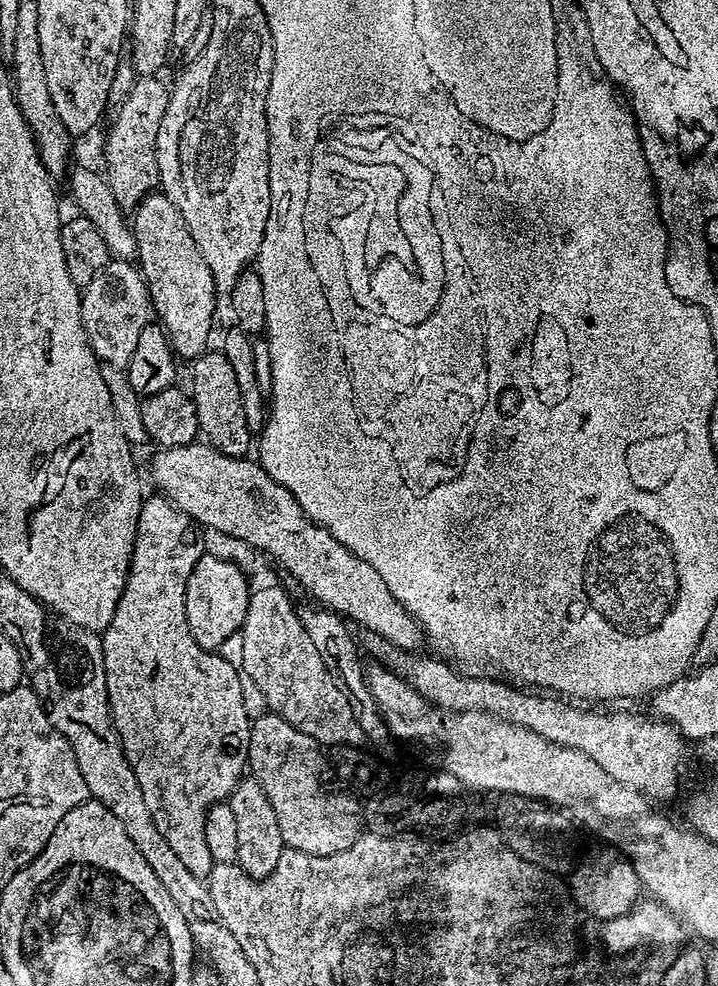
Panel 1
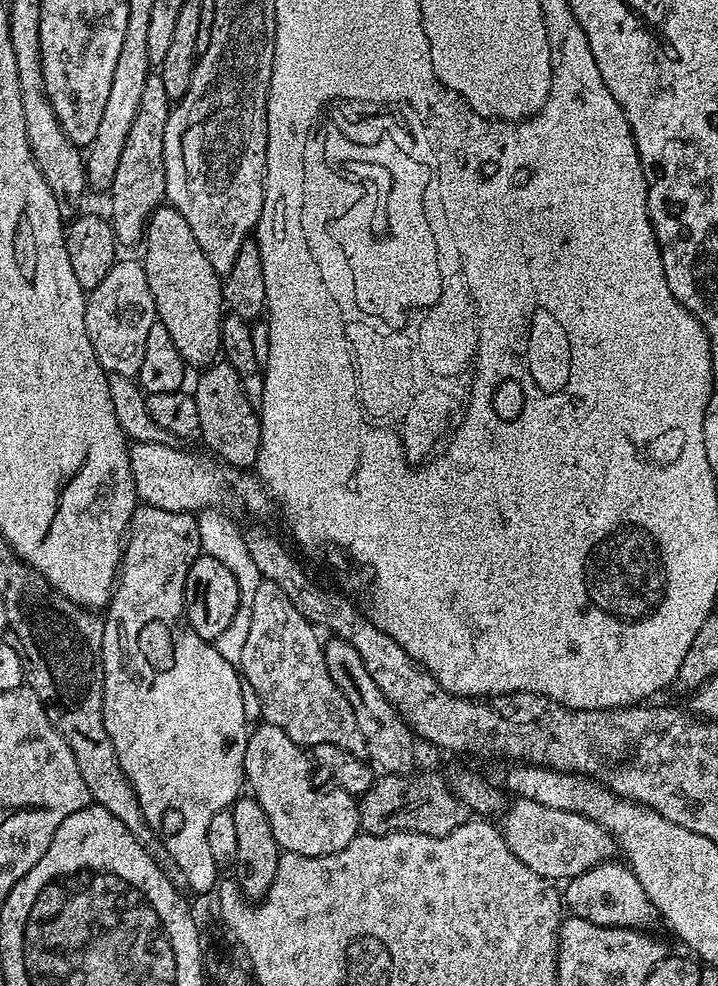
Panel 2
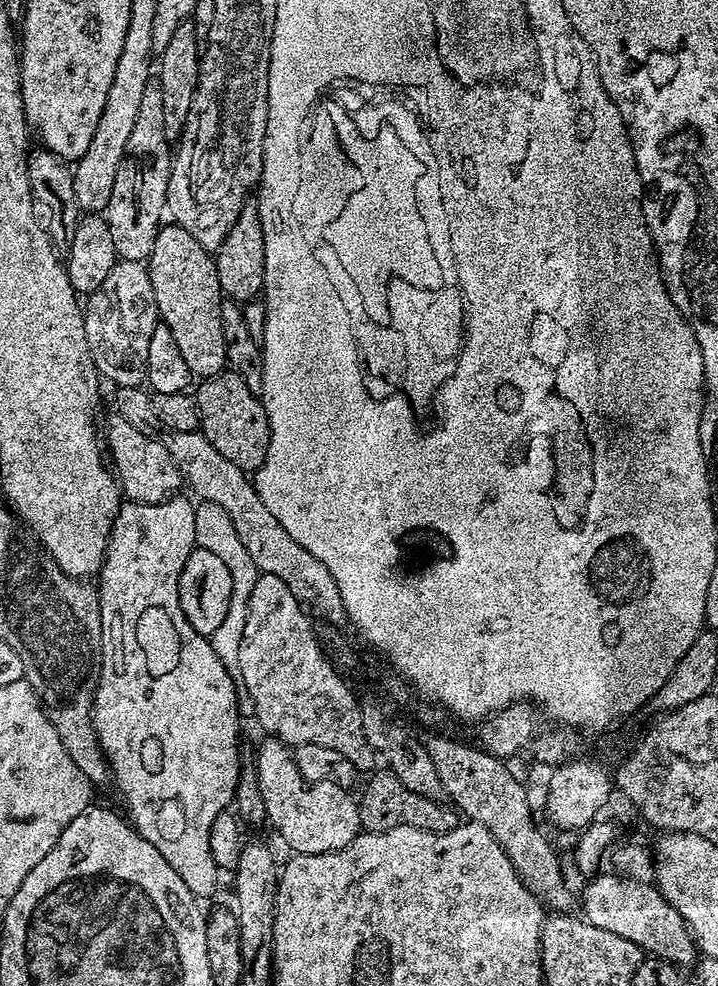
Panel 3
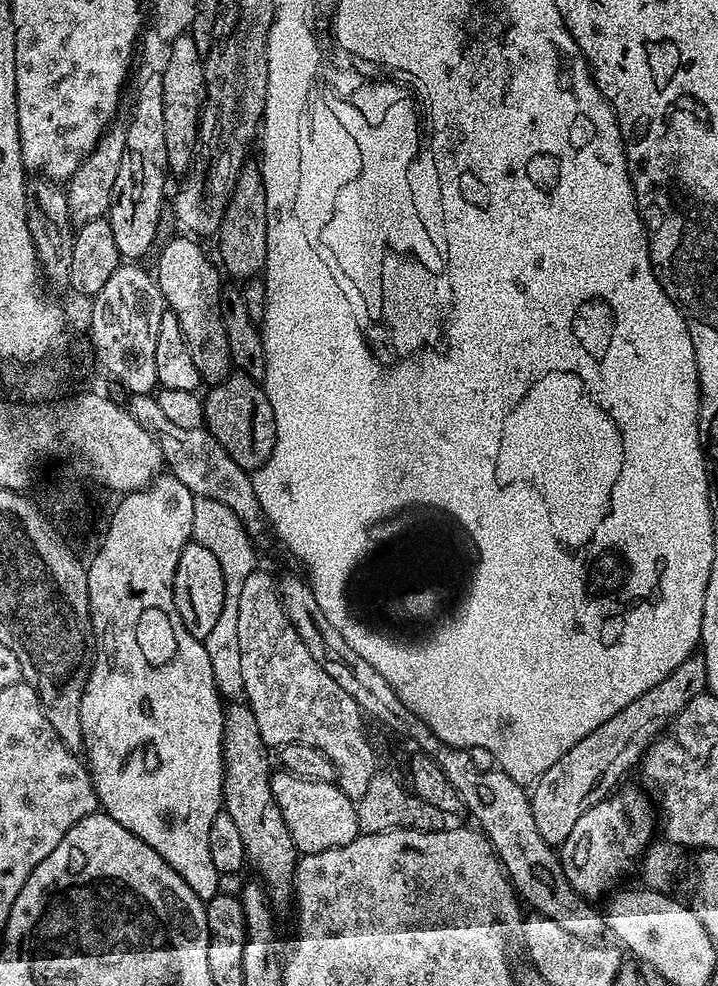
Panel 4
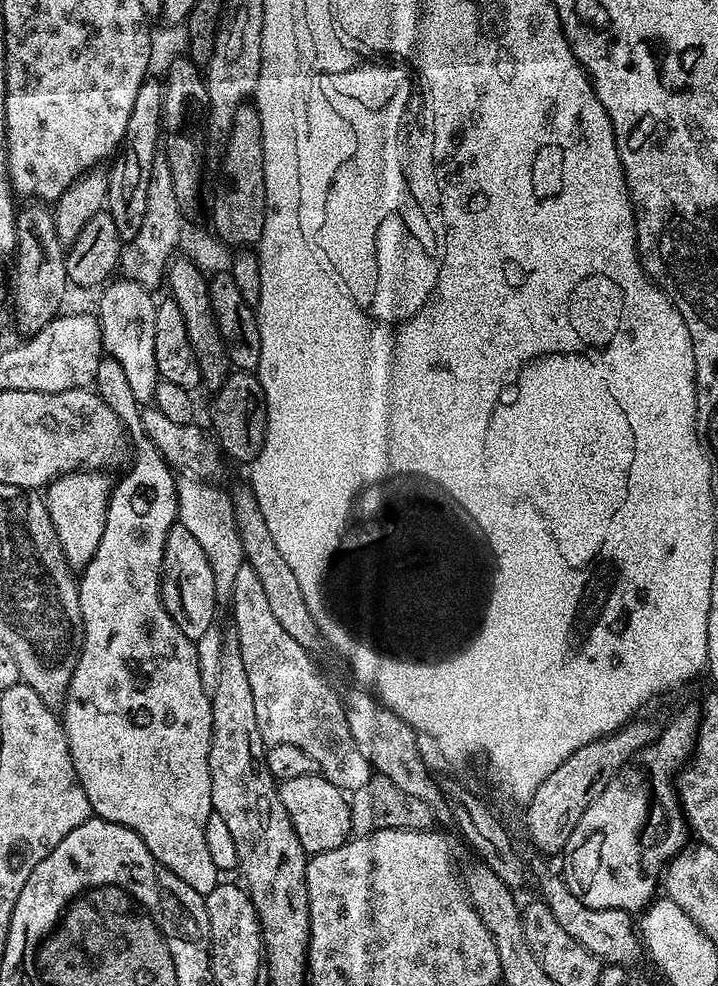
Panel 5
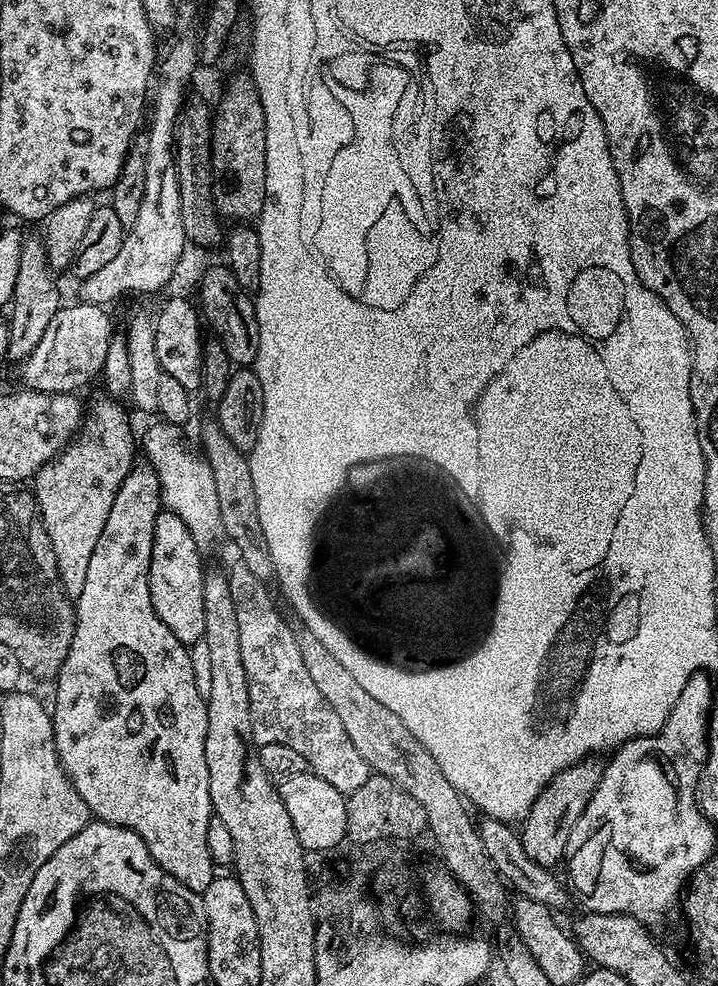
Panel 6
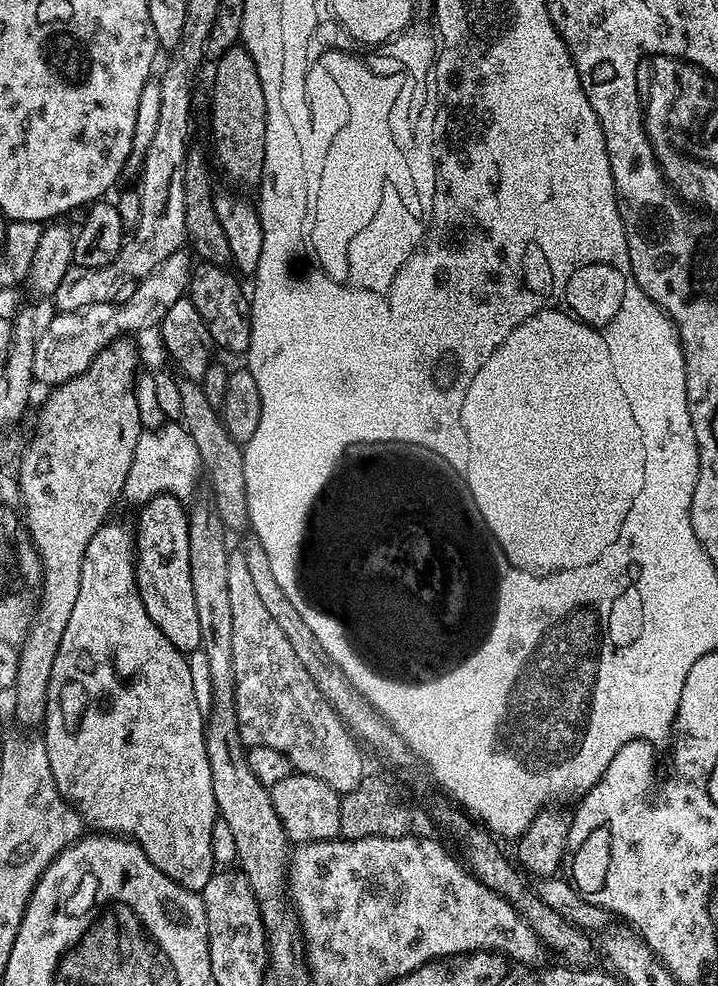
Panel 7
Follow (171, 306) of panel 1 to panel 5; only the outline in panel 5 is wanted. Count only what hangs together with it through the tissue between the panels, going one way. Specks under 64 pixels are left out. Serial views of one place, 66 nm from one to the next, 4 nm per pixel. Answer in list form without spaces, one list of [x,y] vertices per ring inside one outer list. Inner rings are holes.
[[[176,258],[168,265],[166,285],[170,291],[170,299],[178,302],[178,310],[182,310],[182,318],[186,318],[186,334],[190,334],[190,346],[194,350],[194,358],[200,363],[200,382],[209,393],[216,393],[226,382],[226,378],[234,369],[223,334],[220,333],[218,322],[210,306],[209,277],[190,259]]]

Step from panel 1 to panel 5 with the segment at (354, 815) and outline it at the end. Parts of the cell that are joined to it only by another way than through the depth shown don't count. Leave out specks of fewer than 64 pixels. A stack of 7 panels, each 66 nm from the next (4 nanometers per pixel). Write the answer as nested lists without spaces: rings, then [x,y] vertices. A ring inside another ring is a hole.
[[[324,776],[290,778],[279,785],[279,791],[282,806],[286,806],[286,814],[290,814],[290,822],[294,822],[294,834],[298,834],[298,842],[302,842],[305,852],[334,850],[353,835],[349,797]]]

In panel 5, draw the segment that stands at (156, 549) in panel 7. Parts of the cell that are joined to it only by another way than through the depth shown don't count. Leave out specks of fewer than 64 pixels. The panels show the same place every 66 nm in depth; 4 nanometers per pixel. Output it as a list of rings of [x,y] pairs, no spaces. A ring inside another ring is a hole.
[[[179,522],[168,529],[166,550],[164,551],[164,571],[160,574],[160,593],[162,602],[174,618],[178,630],[186,634],[186,638],[196,641],[202,634],[213,631],[216,620],[218,601],[214,590],[214,570],[210,570],[210,562],[206,558],[202,546],[198,546],[198,538],[190,534]]]

